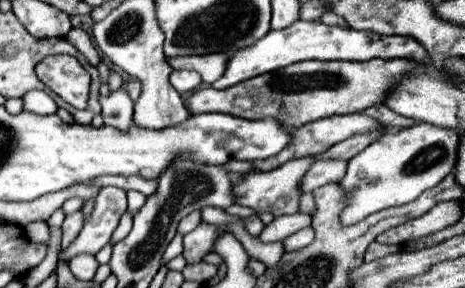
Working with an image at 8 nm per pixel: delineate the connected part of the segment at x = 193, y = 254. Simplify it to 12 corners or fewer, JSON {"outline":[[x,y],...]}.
{"outline":[[201,222],[184,236],[184,260],[202,262],[225,226]]}

